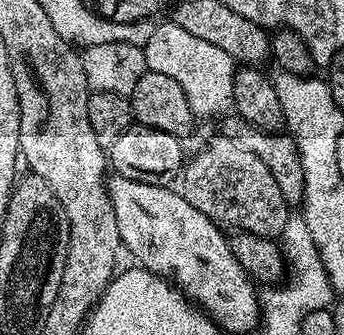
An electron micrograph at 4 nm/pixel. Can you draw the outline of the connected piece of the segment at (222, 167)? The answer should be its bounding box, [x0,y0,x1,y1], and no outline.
[181,134,289,237]

